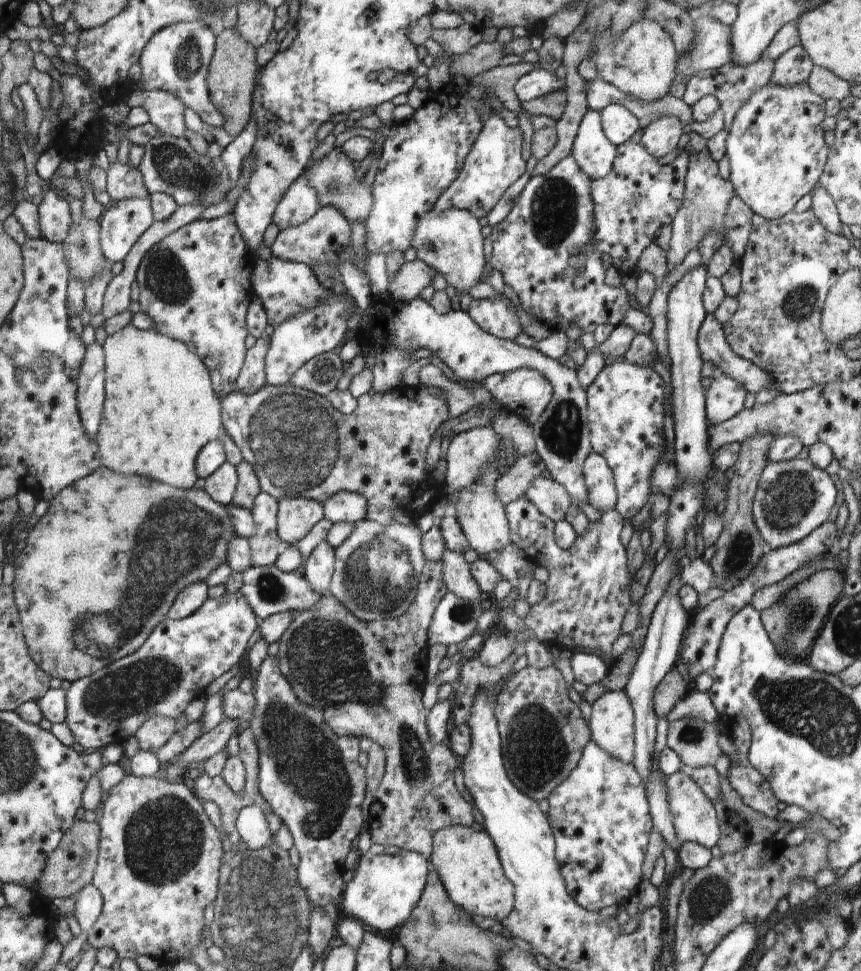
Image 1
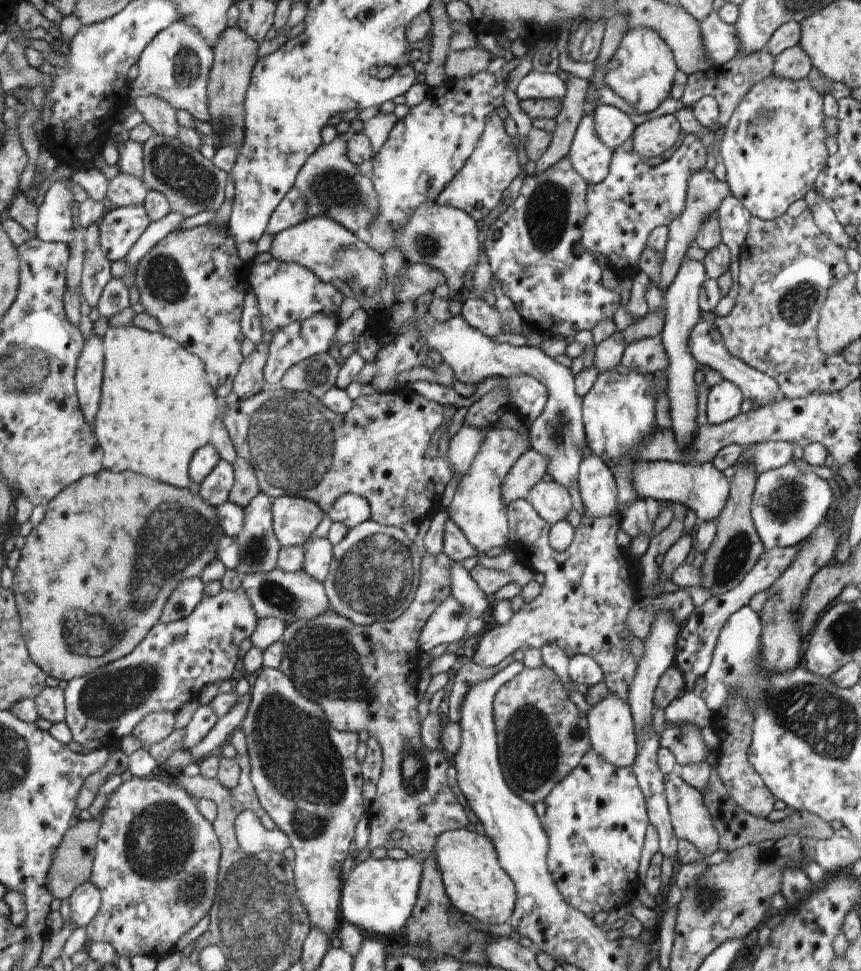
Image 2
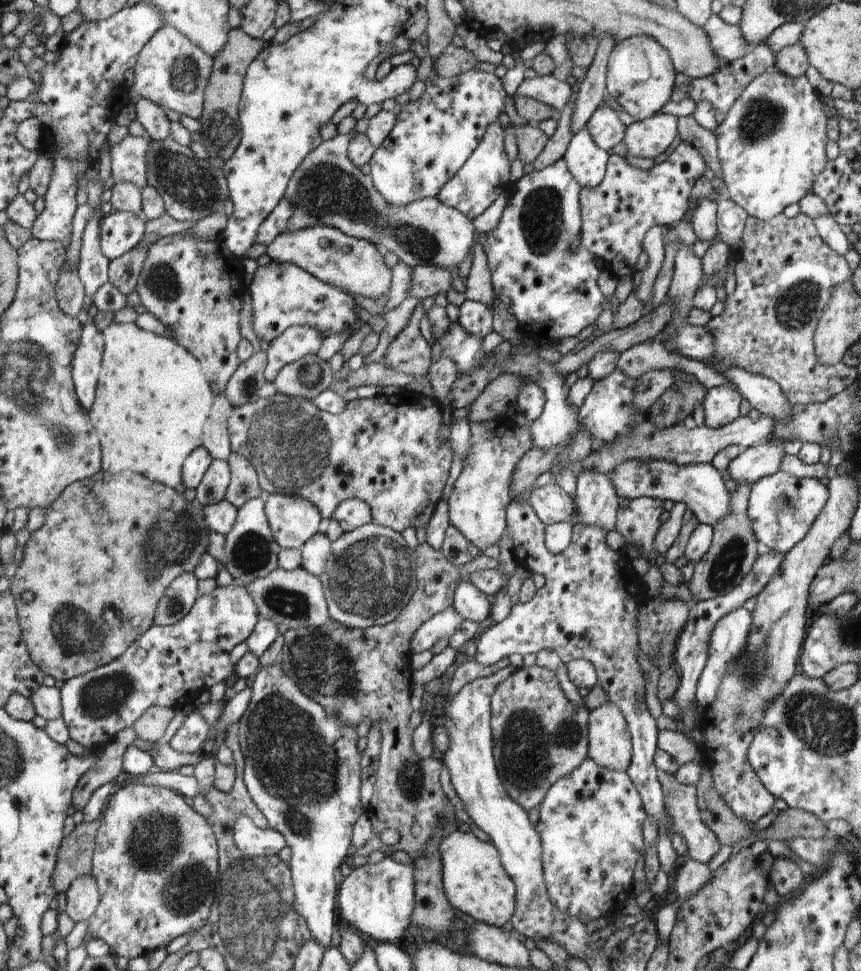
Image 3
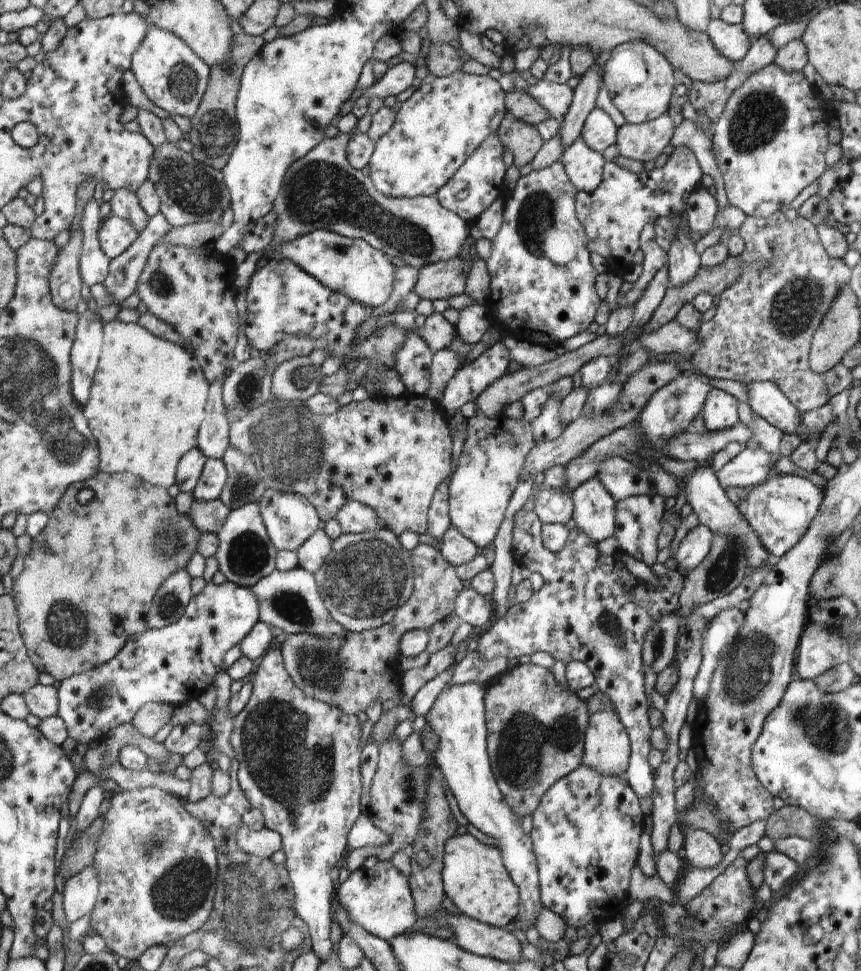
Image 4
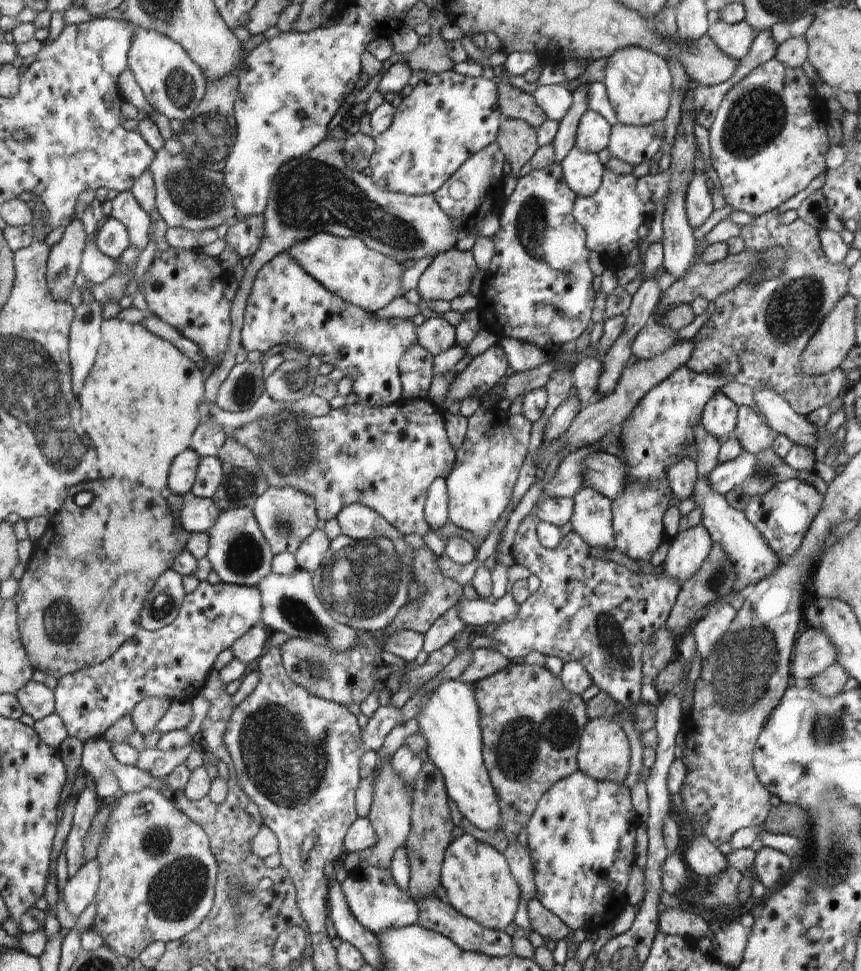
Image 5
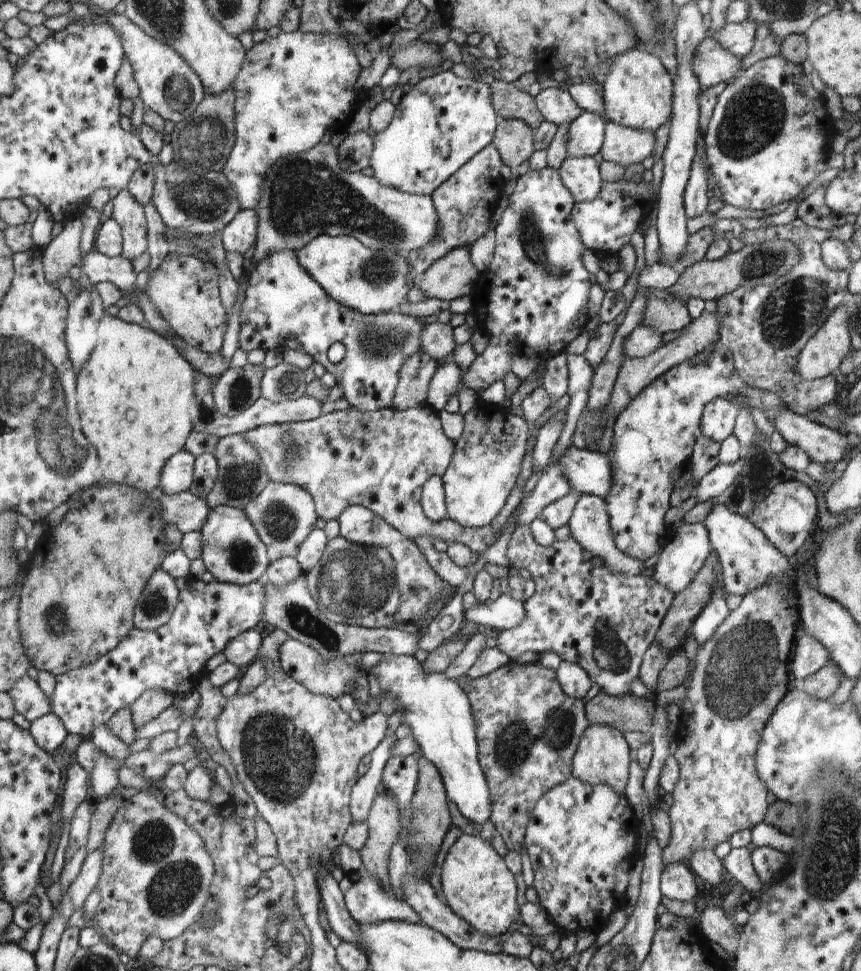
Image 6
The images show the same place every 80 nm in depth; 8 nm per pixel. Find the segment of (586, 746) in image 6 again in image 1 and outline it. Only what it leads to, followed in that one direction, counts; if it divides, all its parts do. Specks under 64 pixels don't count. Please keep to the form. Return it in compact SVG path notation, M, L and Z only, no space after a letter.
M606 691L591 704L592 738L626 764L635 758L635 713L626 692Z

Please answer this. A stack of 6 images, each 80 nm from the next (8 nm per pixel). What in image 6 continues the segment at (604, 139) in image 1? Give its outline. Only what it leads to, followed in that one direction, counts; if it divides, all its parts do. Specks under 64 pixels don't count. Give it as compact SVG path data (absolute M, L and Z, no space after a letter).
M567 156L560 165L559 175L576 203L592 202L603 188L598 164L593 157Z

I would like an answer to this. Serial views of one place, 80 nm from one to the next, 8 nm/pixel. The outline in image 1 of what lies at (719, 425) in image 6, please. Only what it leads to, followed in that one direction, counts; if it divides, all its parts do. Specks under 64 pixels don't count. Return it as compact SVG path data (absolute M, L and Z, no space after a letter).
M717 371L707 384L705 409L709 424L726 423L744 409L748 392L738 381Z

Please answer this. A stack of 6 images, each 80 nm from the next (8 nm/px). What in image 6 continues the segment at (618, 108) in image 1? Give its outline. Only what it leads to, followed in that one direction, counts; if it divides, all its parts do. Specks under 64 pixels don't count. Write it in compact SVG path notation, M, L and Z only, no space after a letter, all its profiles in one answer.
M582 111L567 132L567 156L593 157L603 148L607 120L598 113Z

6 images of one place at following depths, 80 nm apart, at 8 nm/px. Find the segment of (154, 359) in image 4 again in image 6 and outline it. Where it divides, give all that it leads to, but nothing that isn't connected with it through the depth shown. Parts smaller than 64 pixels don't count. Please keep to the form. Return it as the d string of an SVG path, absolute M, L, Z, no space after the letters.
M103 313L97 328L97 342L90 353L89 359L84 363L78 374L78 409L82 432L97 450L99 465L106 482L122 483L145 493L149 493L153 488L159 486L160 473L164 463L172 455L183 450L186 438L194 430L190 415L190 404L194 402L194 398L195 370L170 340L148 328L148 326L144 327L143 325L128 323L118 316L113 317L108 313Z

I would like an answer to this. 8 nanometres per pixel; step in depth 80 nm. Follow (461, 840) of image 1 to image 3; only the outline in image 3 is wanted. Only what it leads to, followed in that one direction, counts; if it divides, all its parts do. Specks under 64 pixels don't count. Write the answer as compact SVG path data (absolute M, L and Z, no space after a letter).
M472 831L452 832L439 844L443 864L443 887L449 903L474 920L504 926L516 908L516 887L501 863L499 849L480 840Z

